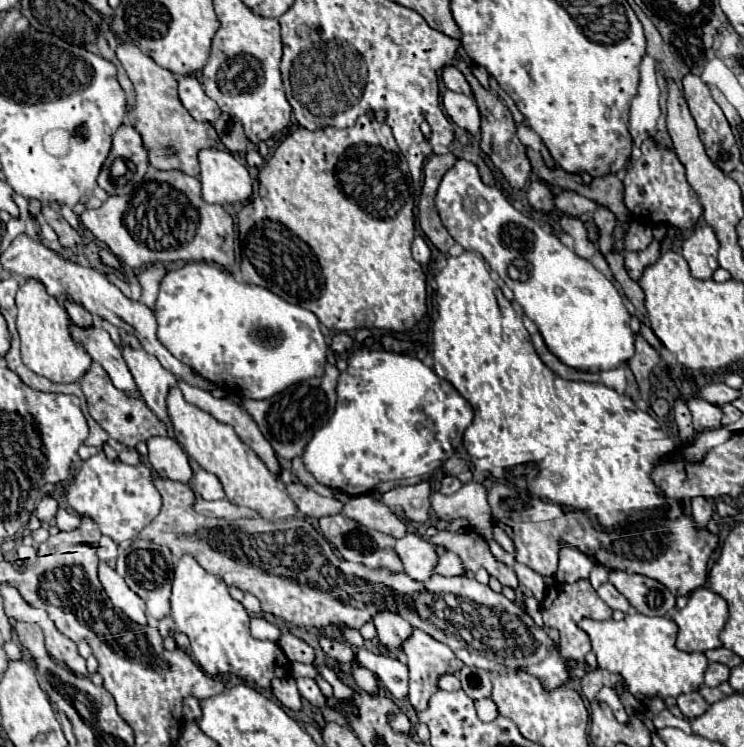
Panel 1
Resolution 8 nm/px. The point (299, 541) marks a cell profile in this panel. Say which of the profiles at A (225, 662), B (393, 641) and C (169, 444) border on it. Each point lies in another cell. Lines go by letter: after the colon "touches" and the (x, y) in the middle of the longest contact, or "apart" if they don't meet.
A: touches (203, 568)
B: touches (395, 613)
C: touches (170, 479)

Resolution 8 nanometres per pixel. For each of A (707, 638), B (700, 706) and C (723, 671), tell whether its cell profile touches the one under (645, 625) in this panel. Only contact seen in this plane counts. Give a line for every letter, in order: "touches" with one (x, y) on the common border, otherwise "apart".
A: touches (676, 639)
B: touches (687, 693)
C: touches (703, 673)

